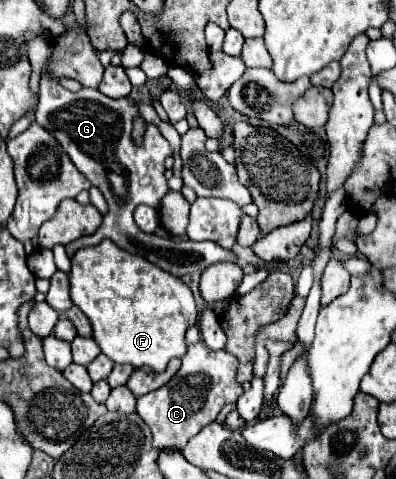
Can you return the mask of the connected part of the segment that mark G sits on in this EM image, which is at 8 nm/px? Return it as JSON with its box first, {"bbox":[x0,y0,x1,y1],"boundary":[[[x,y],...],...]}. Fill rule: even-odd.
{"bbox":[35,65,237,277],"boundary":[[[49,65],[41,71],[39,81],[39,105],[35,119],[39,125],[49,129],[53,137],[61,143],[61,147],[67,151],[69,159],[75,163],[75,167],[91,181],[93,187],[97,187],[107,205],[109,211],[103,215],[103,223],[91,237],[81,237],[79,241],[73,241],[65,245],[65,251],[69,257],[75,255],[77,249],[99,245],[103,239],[111,239],[117,247],[141,255],[153,265],[165,269],[167,273],[175,277],[183,277],[187,273],[203,271],[211,263],[219,261],[231,261],[237,263],[237,255],[227,249],[219,249],[215,243],[195,243],[195,241],[173,241],[163,239],[157,235],[143,233],[133,223],[133,211],[137,205],[159,205],[161,197],[169,191],[167,179],[165,179],[165,167],[163,161],[173,155],[173,149],[169,141],[159,133],[155,125],[149,125],[143,137],[143,145],[135,147],[131,141],[131,127],[133,117],[139,115],[139,109],[129,99],[111,99],[95,89],[81,89],[77,93],[65,89],[57,79],[49,77]],[[55,113],[61,113],[55,117]]]}

